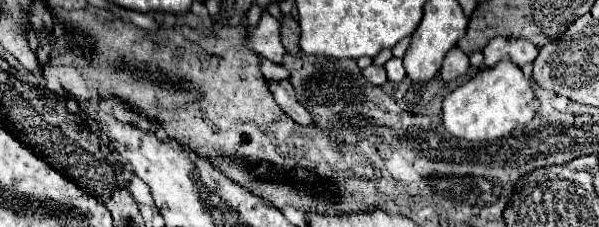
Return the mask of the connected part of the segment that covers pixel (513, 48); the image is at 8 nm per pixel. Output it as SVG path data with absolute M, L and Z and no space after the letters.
M506 37L492 39L484 47L482 53L484 53L484 63L488 67L494 67L502 59L510 59L514 65L524 67L528 63L534 63L534 59L538 57L538 49L530 41L526 41L526 39L506 39Z

